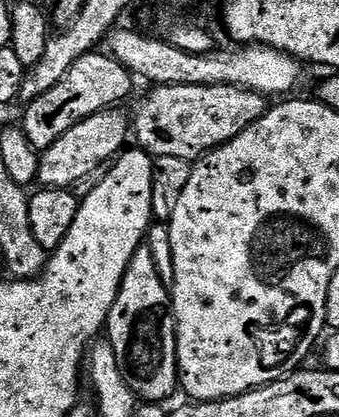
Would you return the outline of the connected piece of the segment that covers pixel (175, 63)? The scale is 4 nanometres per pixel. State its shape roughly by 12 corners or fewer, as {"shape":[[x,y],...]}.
{"shape":[[118,26],[111,57],[157,86],[240,86],[286,94],[291,54],[248,44],[192,54]]}

